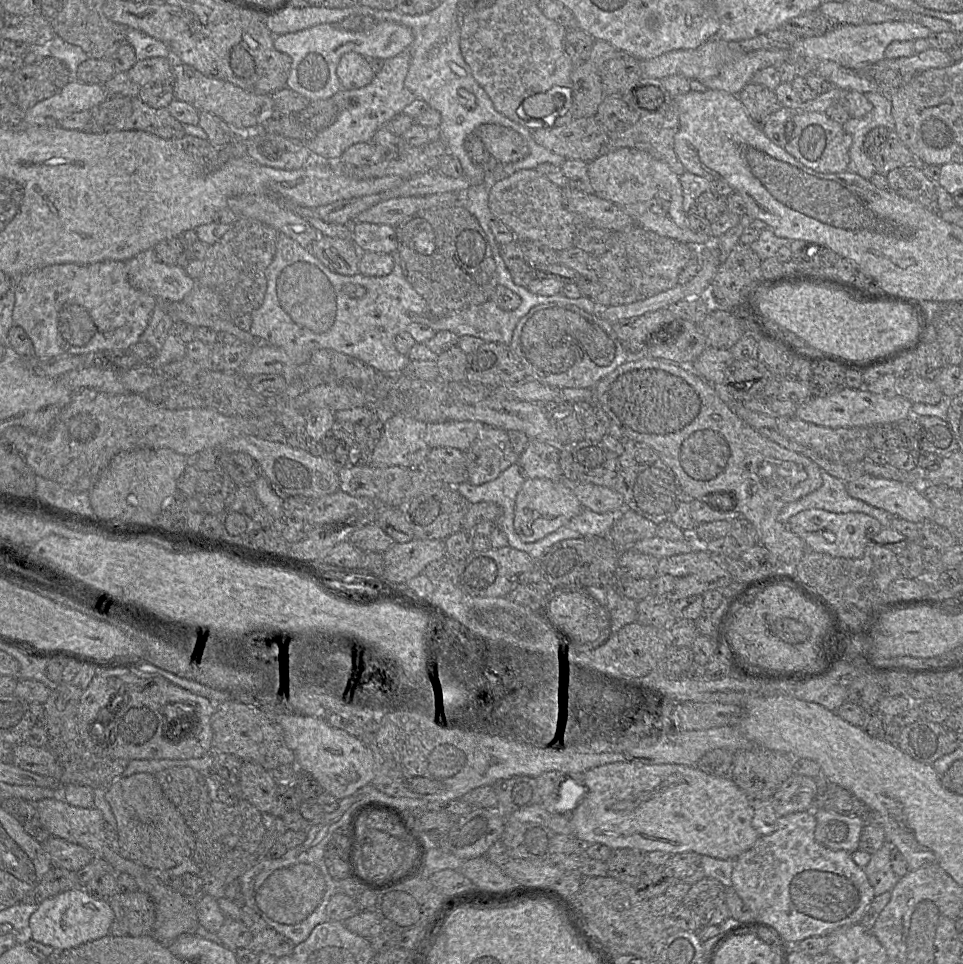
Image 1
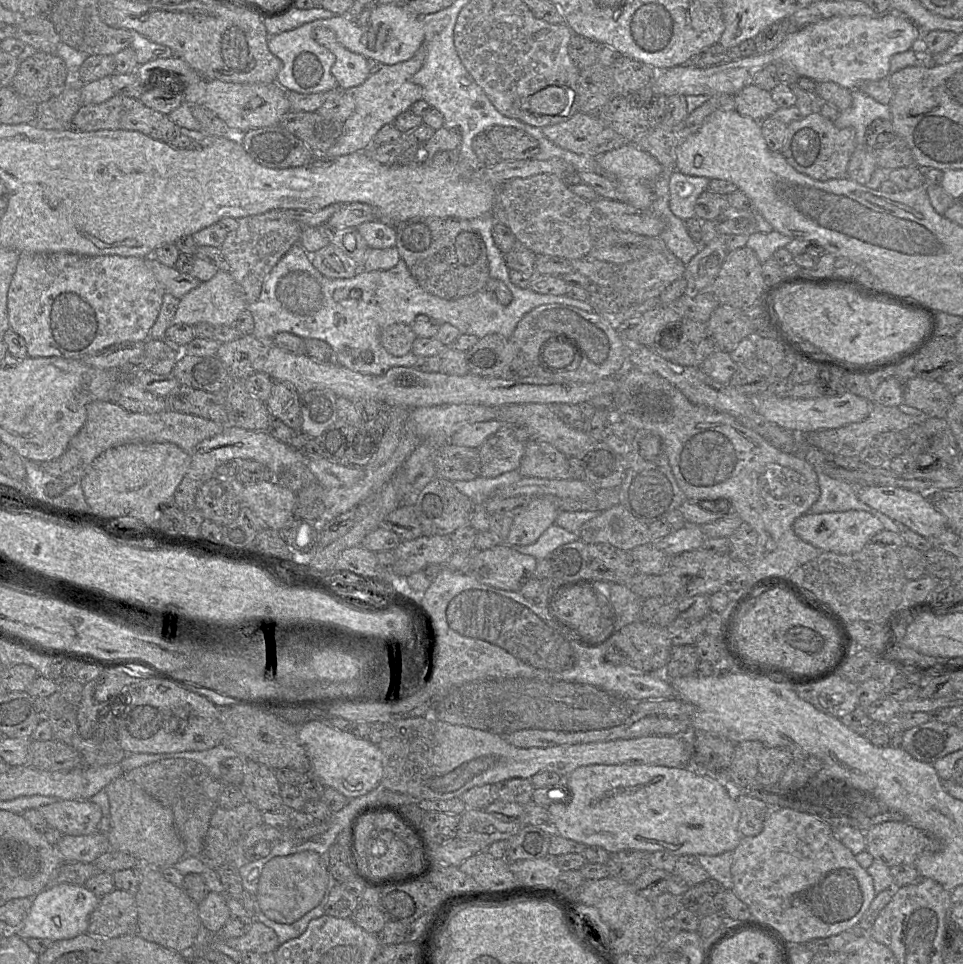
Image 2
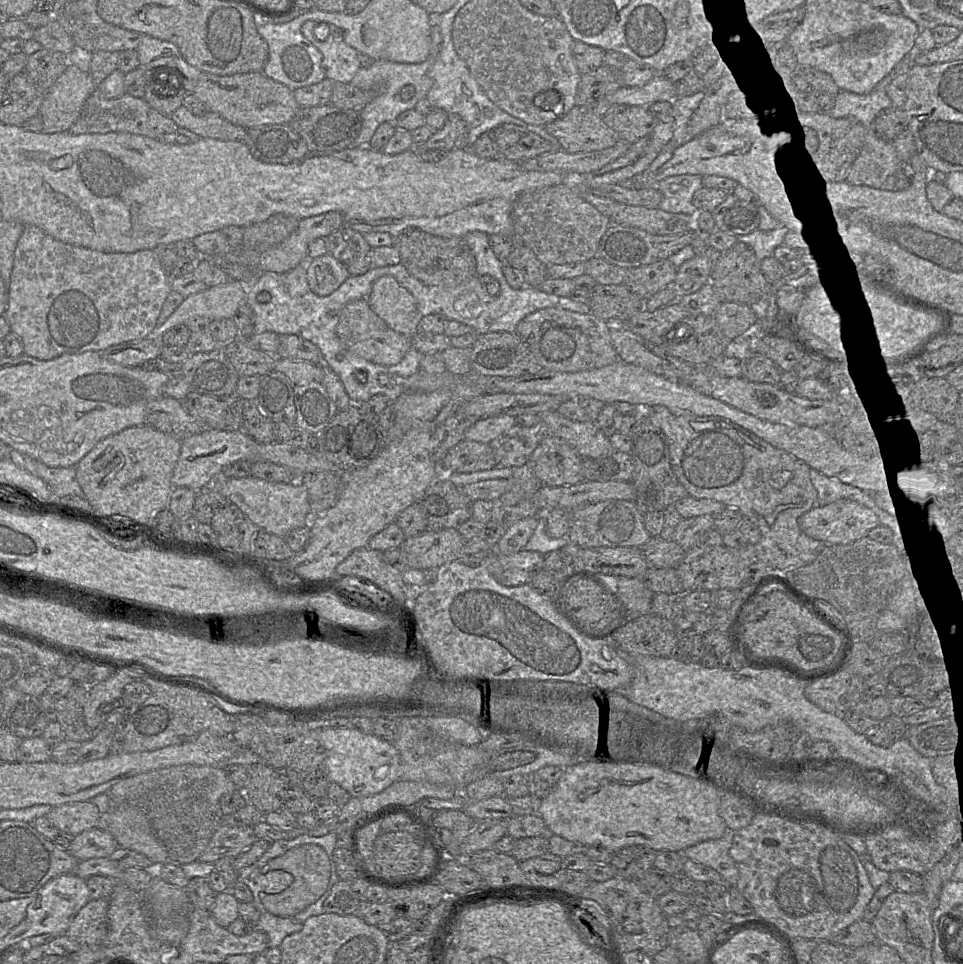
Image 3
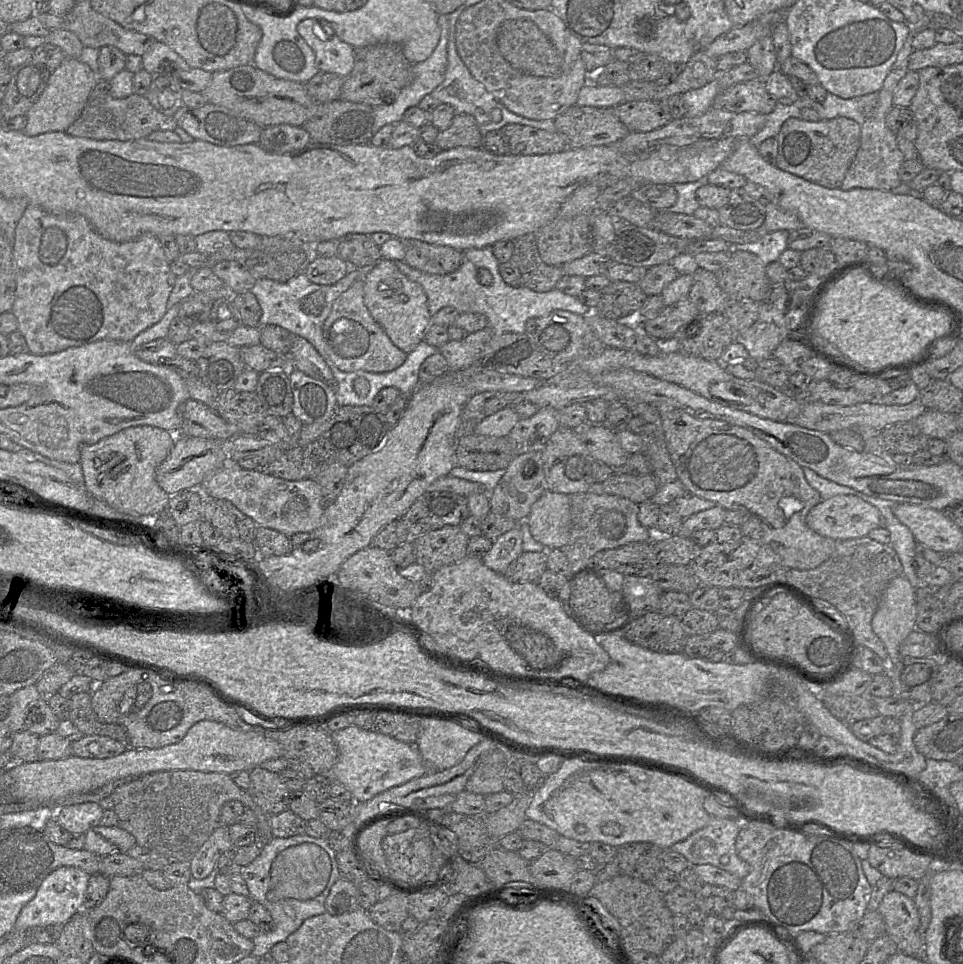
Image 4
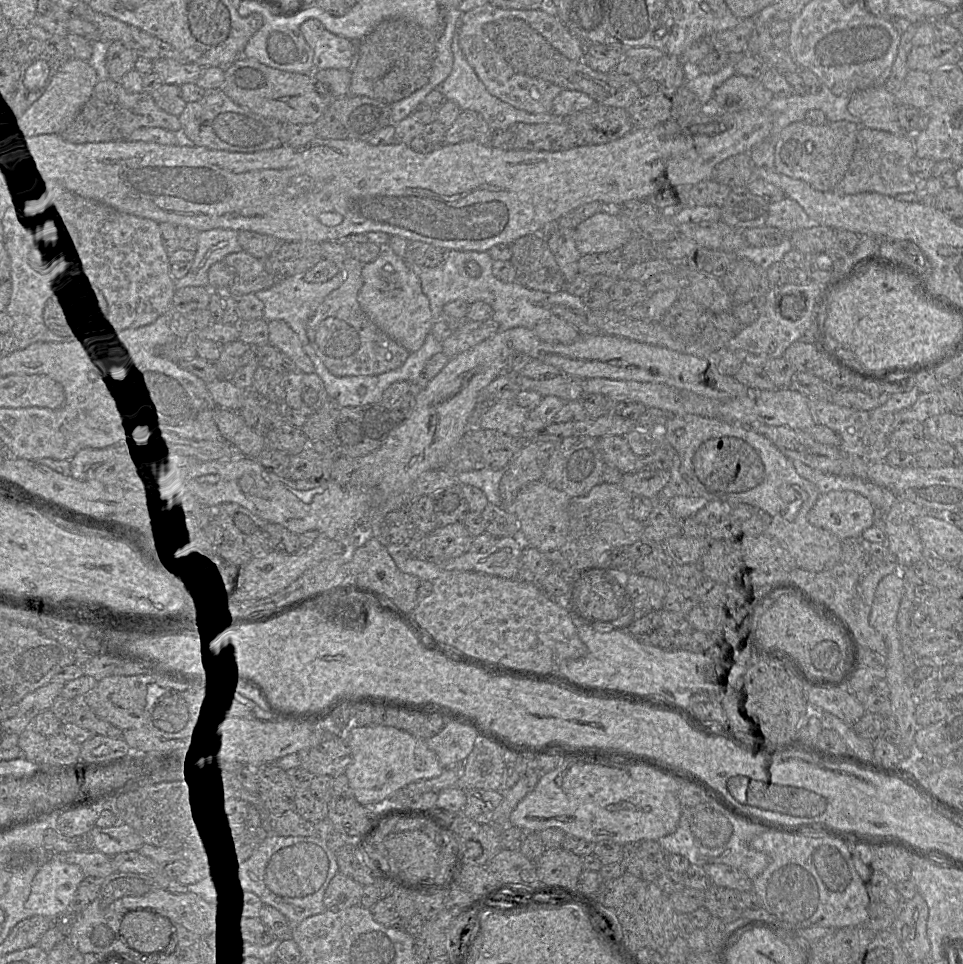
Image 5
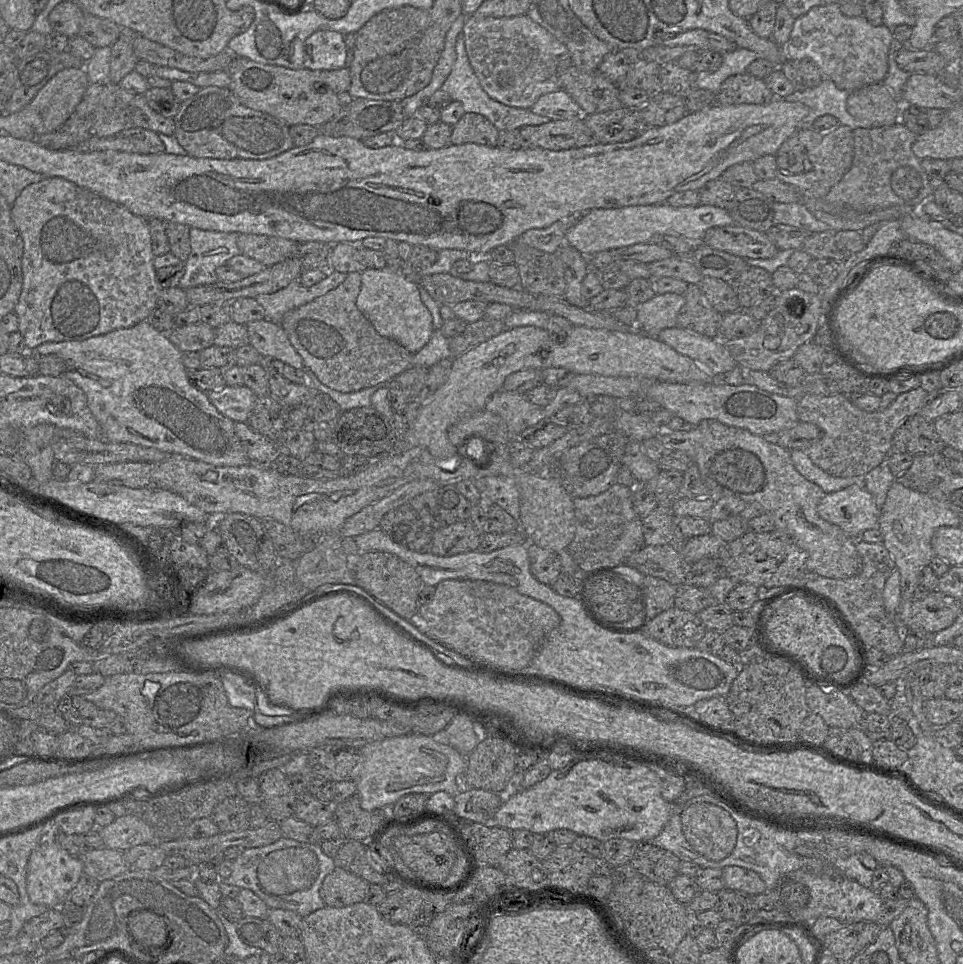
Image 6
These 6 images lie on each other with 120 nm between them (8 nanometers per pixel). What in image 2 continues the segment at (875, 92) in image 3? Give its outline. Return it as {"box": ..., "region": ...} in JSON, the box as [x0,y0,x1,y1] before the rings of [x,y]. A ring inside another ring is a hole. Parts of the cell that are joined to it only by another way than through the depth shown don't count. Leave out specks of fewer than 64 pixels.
{"box":[833,90,891,145],"region":[[[852,90],[851,106],[840,112],[833,124],[842,129],[852,127],[856,132],[856,144],[866,145],[867,127],[876,119],[891,120],[888,104],[882,104],[865,94],[862,90]]]}

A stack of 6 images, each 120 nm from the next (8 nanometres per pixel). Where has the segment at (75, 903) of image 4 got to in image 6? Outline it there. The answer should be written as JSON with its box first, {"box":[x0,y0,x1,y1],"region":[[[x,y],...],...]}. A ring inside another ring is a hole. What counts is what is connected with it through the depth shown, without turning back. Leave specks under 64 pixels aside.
{"box":[27,832,84,908],"region":[[[49,832],[47,833],[47,837],[41,842],[41,844],[33,850],[31,853],[28,864],[27,864],[27,892],[30,897],[30,900],[35,904],[41,904],[47,906],[50,908],[59,908],[62,903],[64,902],[65,898],[69,894],[69,892],[75,887],[81,876],[84,875],[84,866],[81,860],[78,857],[72,856],[69,854],[66,850],[61,848],[59,845],[57,845],[50,837]]]}

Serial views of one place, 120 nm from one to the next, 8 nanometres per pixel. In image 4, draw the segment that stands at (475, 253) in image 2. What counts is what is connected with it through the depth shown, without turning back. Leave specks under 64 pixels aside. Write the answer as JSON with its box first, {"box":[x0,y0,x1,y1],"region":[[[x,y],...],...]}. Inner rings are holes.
{"box":[403,239,464,275],"region":[[[416,239],[403,240],[404,262],[428,274],[446,275],[462,264],[464,253],[449,246],[433,245]]]}

